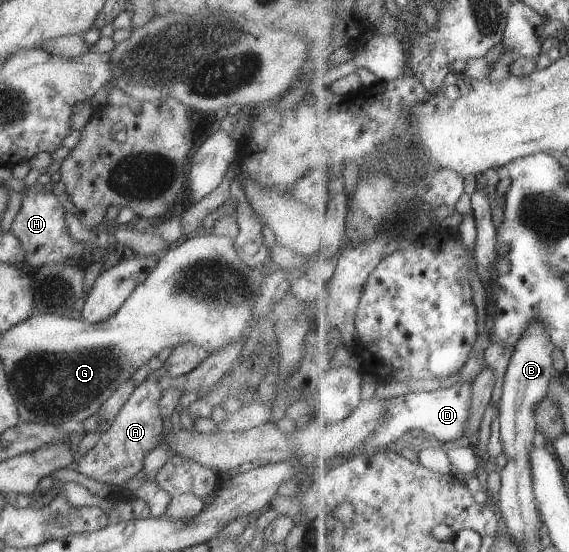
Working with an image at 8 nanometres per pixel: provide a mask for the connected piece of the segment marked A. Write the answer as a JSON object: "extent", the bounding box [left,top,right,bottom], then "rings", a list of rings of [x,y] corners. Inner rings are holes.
{"extent":[75,371,163,487],"rings":[[[151,371],[142,383],[134,387],[126,403],[112,419],[110,427],[104,433],[99,433],[96,445],[90,447],[84,456],[79,458],[75,471],[95,481],[110,484],[112,487],[124,485],[134,474],[140,472],[142,459],[150,449],[154,449],[154,445],[160,439],[160,431],[163,429],[158,409],[158,399],[161,395],[158,380],[158,376]]]}

